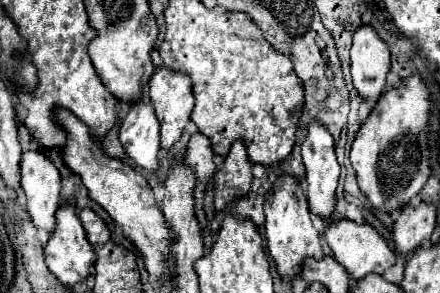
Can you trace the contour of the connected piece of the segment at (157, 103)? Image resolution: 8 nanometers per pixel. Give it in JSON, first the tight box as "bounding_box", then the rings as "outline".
{"bounding_box":[149,67,193,149],"outline":[[[159,67],[149,81],[149,95],[161,123],[161,147],[171,149],[181,137],[193,109],[191,79],[183,71]]]}

